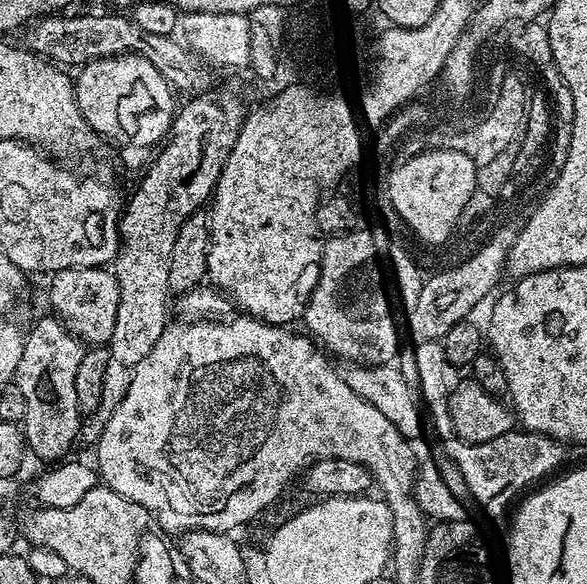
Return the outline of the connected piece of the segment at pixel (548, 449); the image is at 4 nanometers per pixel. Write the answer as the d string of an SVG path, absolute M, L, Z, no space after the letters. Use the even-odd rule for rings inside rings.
M512 430L501 434L501 438L469 446L457 446L457 438L451 438L451 446L445 446L445 452L437 452L445 454L447 460L437 460L437 471L418 477L418 487L419 484L423 487L423 493L417 496L418 503L421 508L447 514L447 522L476 515L471 508L461 514L463 506L481 506L478 515L483 518L499 516L507 507L512 507L511 499L522 488L530 489L534 480L549 475L562 462L563 448L552 436L526 430ZM439 478L447 478L447 488L445 484L441 486Z

